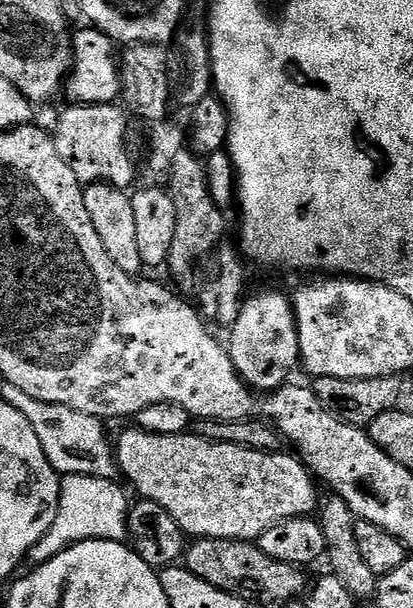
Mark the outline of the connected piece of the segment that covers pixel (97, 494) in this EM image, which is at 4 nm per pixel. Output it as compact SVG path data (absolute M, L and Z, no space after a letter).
M72 473L64 476L59 490L59 511L53 519L53 527L41 535L38 543L31 548L29 561L32 566L43 565L49 559L61 555L78 541L123 541L128 536L129 500L123 489L110 477L94 477Z

